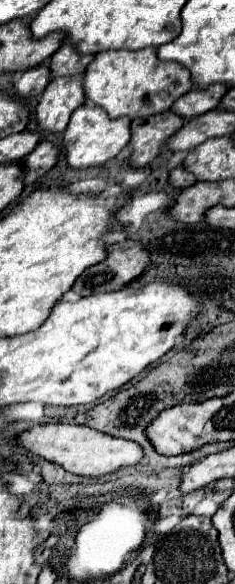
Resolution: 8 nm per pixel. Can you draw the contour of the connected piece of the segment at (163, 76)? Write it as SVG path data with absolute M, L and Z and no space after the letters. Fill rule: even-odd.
M156 49L144 51L104 51L104 55L96 55L94 61L86 67L84 73L84 97L86 103L92 103L108 113L110 119L128 117L128 119L148 119L160 115L170 109L170 105L192 89L192 81L188 81L188 71L178 63L164 63L156 59Z

